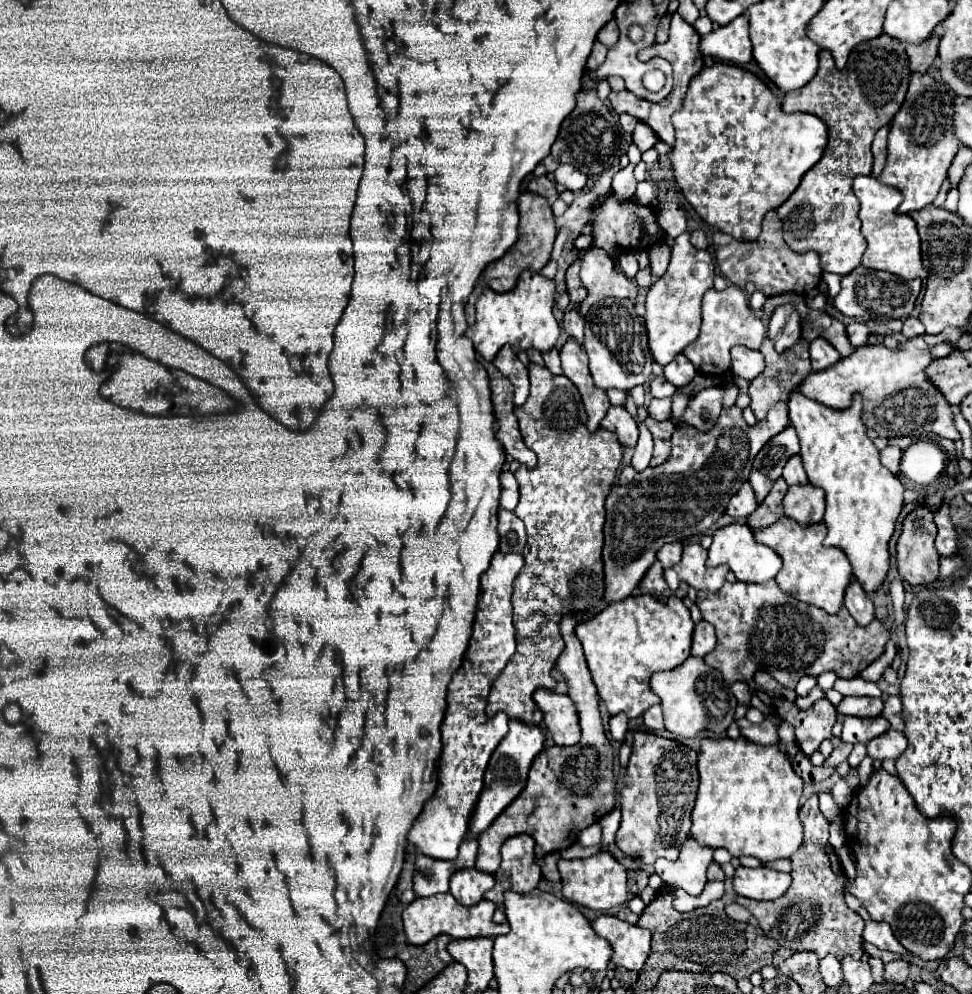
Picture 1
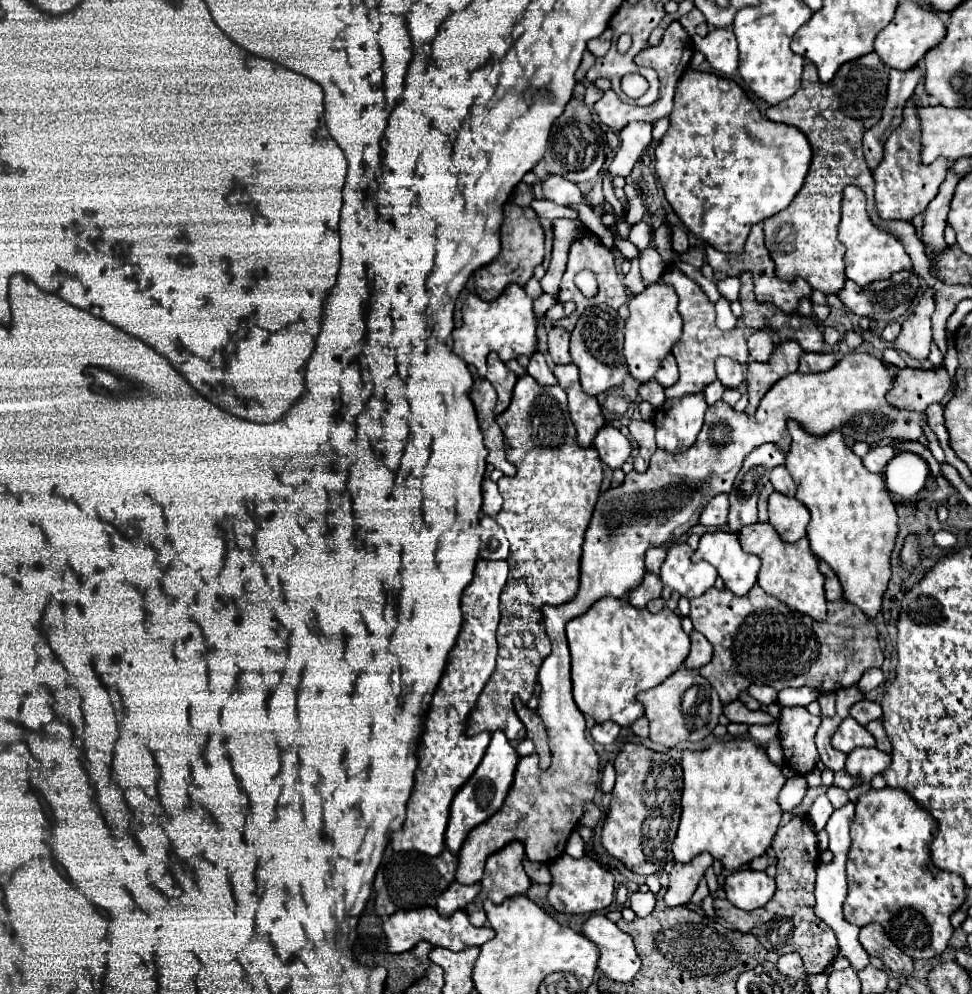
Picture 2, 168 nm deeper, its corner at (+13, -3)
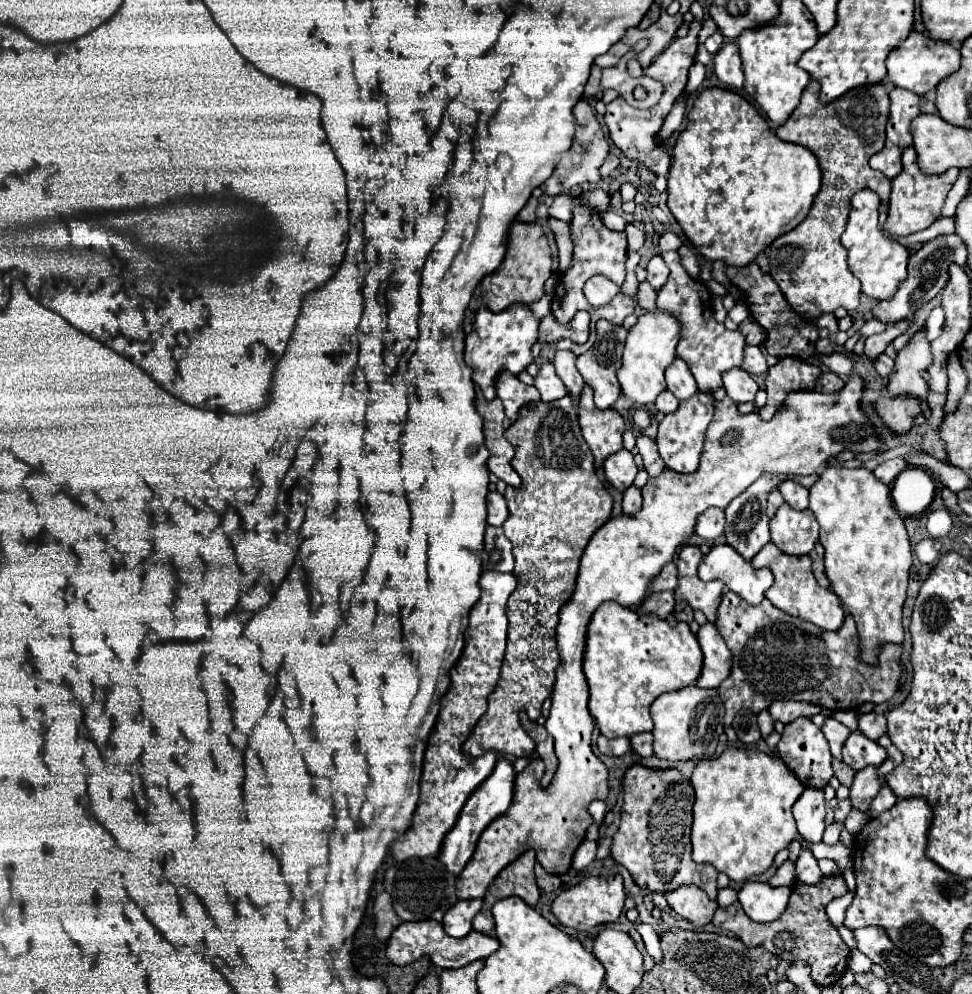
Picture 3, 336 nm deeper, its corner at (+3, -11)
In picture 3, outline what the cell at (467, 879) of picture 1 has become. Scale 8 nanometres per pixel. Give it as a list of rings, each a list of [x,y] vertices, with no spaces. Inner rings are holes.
[[[459,900],[443,918],[443,928],[449,936],[463,938],[471,932],[471,920],[481,910],[483,900]]]

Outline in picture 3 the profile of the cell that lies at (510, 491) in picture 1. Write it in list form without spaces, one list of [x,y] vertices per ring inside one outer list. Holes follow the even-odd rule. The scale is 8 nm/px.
[[[489,492],[487,500],[489,500],[489,506],[487,506],[487,510],[489,510],[487,524],[491,524],[491,526],[503,526],[503,522],[507,520],[507,514],[509,514],[505,496],[499,494],[499,492]]]

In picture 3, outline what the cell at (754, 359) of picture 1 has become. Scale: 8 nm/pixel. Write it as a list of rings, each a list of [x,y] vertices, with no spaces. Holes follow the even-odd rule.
[[[731,368],[731,370],[727,370],[723,374],[723,384],[725,384],[727,396],[733,402],[753,402],[755,394],[759,390],[757,382],[743,368]]]

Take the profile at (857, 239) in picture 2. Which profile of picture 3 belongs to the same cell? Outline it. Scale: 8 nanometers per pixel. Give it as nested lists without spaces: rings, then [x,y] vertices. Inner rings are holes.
[[[859,190],[851,198],[851,212],[849,212],[849,222],[847,230],[841,236],[841,244],[849,252],[849,270],[861,280],[861,292],[875,298],[875,300],[887,300],[891,298],[899,284],[907,278],[907,260],[909,260],[909,250],[895,240],[887,240],[877,226],[877,208],[879,208],[879,198],[871,190]]]

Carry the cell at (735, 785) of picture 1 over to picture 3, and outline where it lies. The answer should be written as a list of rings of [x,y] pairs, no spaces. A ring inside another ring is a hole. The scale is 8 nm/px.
[[[727,748],[713,760],[701,760],[691,774],[691,784],[695,792],[693,860],[713,864],[735,882],[765,872],[779,850],[787,848],[791,840],[801,838],[791,806],[805,786],[777,756],[759,750]]]

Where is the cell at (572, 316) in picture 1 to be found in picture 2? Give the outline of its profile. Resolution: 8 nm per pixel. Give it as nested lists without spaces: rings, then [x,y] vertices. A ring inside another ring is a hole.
[[[553,328],[549,332],[549,354],[555,364],[569,364],[569,332],[563,328]]]

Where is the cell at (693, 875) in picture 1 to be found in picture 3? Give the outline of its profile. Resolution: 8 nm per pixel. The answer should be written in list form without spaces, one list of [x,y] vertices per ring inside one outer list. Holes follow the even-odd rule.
[[[691,884],[691,886],[679,886],[677,890],[671,890],[665,894],[669,906],[681,914],[683,918],[687,918],[689,922],[693,922],[695,926],[703,926],[709,924],[715,910],[717,910],[717,902],[709,900],[707,894]]]

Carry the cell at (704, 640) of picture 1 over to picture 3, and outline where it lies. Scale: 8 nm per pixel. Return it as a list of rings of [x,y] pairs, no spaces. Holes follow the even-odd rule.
[[[705,624],[697,632],[697,642],[703,650],[703,670],[695,680],[699,688],[717,688],[731,670],[731,652],[725,646],[723,638],[717,634],[713,624]]]

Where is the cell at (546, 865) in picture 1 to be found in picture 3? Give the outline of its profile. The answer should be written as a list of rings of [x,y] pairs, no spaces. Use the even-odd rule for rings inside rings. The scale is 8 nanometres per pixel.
[[[535,864],[535,876],[537,876],[537,884],[543,892],[555,892],[561,888],[561,878],[555,874],[547,874],[539,864]]]

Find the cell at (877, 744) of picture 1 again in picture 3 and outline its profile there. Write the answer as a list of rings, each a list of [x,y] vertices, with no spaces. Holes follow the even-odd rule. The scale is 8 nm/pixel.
[[[865,766],[863,770],[859,770],[855,774],[855,780],[851,784],[851,804],[853,808],[859,808],[863,812],[869,810],[869,804],[873,802],[873,798],[877,796],[877,792],[881,790],[881,782],[879,782],[879,774],[877,774],[877,766]]]

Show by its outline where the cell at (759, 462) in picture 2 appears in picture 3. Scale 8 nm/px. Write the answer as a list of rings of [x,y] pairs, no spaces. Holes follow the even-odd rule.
[[[763,474],[755,484],[751,484],[743,494],[739,494],[735,500],[731,500],[731,504],[725,508],[727,514],[727,526],[725,526],[725,538],[727,544],[733,546],[743,558],[751,560],[769,540],[771,540],[771,532],[769,532],[769,518],[765,514],[767,508],[767,496],[783,482],[783,480],[795,480],[797,484],[809,488],[811,482],[815,482],[815,476],[797,476],[797,474]]]

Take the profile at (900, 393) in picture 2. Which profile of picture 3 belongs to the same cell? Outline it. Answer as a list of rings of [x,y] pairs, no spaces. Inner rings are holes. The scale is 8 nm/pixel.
[[[881,394],[881,398],[875,402],[875,408],[881,414],[881,418],[885,420],[885,424],[893,428],[897,434],[907,434],[915,418],[923,414],[921,402],[913,396]]]

